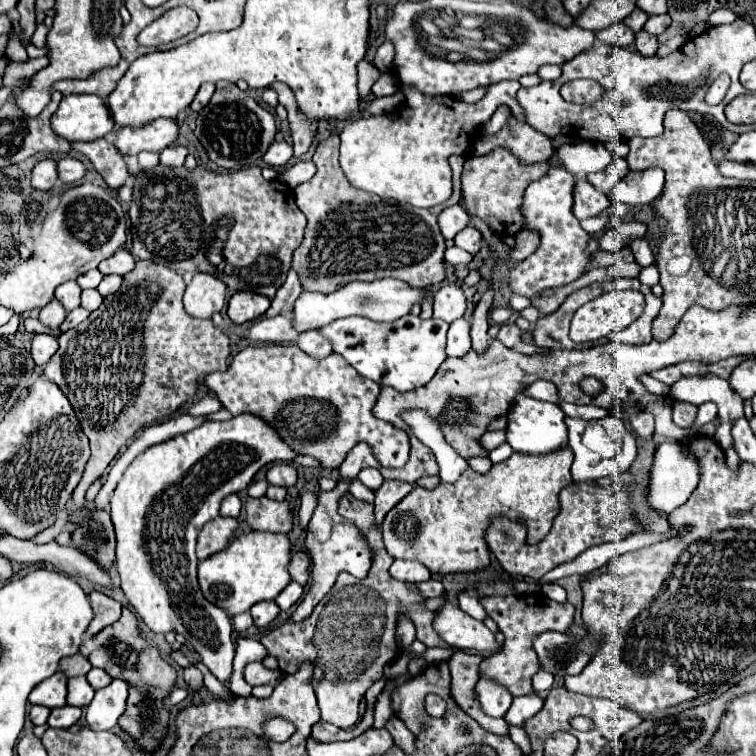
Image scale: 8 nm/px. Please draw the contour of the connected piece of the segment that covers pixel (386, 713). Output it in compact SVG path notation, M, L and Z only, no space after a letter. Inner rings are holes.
M387 680L385 682L385 688L383 688L383 692L379 694L379 698L375 702L375 714L373 714L373 718L375 718L373 726L375 728L381 728L381 724L387 724L387 718L393 716L393 710L391 710L391 694L395 692L395 688L397 686L393 684L393 680Z

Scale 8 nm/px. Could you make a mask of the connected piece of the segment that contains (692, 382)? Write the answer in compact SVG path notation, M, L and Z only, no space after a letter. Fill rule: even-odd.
M687 376L681 378L671 386L671 398L689 402L689 404L703 404L715 402L721 424L716 430L715 441L726 450L732 446L731 422L741 418L743 414L743 398L731 390L731 384L717 376Z

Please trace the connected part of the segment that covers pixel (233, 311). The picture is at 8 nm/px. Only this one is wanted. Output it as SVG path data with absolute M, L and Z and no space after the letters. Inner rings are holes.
M237 292L229 300L227 314L229 314L231 322L243 324L243 322L255 320L261 314L265 314L269 306L271 306L269 298L263 298L263 296L255 294L255 292Z

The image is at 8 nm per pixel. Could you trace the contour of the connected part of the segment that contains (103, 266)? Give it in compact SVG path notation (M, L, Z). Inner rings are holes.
M121 248L111 258L103 260L99 264L99 272L101 274L119 274L119 276L125 276L127 272L133 270L133 266L135 266L135 260L133 260L131 252L127 252L127 250Z

